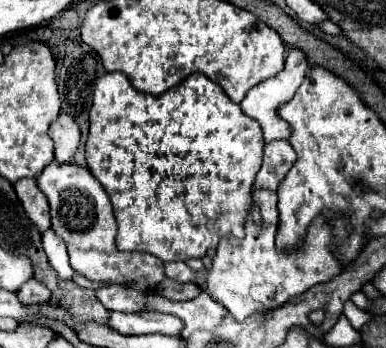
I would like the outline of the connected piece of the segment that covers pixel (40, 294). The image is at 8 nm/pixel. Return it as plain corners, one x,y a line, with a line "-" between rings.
31,278
27,284
21,286
21,290
17,292
17,296
19,296
21,304
31,306
31,304
43,304
43,302
47,302
49,296
51,296
51,292
49,292
49,288
45,288
43,284
39,284
35,278

